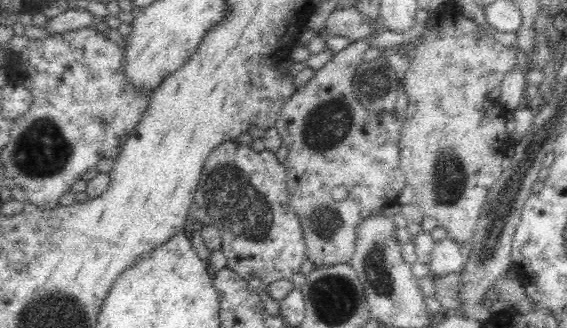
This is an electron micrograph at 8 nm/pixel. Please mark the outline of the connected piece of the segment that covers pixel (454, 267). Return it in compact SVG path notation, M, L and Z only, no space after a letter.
M448 237L435 241L429 262L433 276L443 277L447 274L461 272L466 259L460 253L461 246L458 241Z

